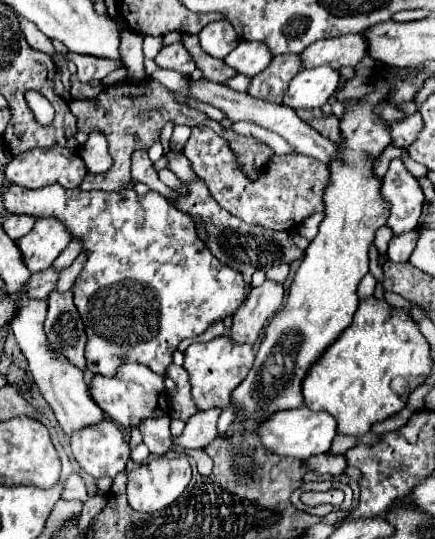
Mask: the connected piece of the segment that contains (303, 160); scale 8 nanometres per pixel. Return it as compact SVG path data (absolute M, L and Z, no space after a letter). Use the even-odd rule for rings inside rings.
M192 127L192 135L186 141L182 153L190 159L194 173L208 185L212 197L228 209L232 215L240 217L242 221L250 225L260 225L272 231L294 231L310 213L324 211L324 189L326 183L330 183L330 171L324 163L318 163L316 159L300 154L290 153L290 155L272 155L266 171L258 173L256 179L248 179L246 171L238 165L234 151L230 149L228 141L224 141L220 135L216 135L210 127Z

